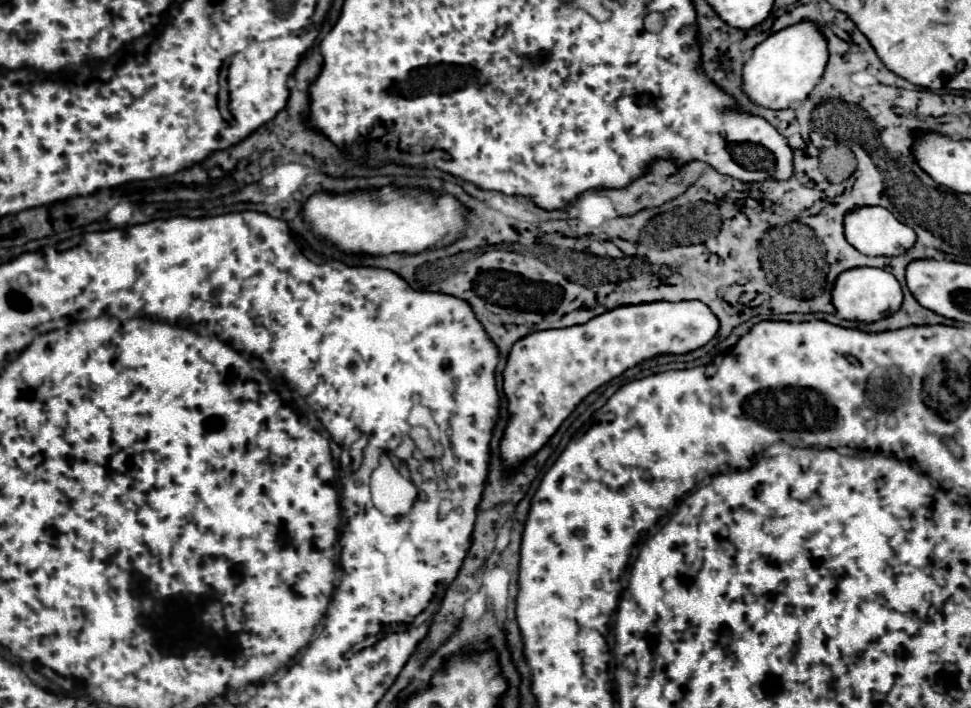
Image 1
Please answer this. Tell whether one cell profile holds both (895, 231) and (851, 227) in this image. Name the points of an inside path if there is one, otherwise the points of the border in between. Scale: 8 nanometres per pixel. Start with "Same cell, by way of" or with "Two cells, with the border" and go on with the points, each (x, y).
Same cell, by way of (873, 230)

